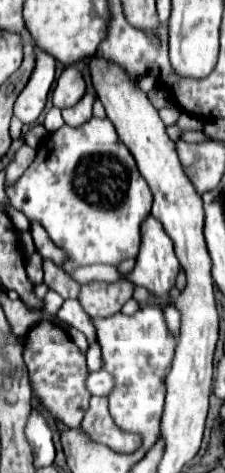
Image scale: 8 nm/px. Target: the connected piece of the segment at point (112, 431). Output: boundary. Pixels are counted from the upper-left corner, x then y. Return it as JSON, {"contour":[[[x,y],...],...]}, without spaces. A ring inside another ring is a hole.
{"contour":[[[91,397],[91,405],[81,421],[81,429],[89,435],[91,441],[107,445],[117,453],[133,453],[141,445],[137,435],[121,431],[113,423],[107,407],[107,397]]]}

